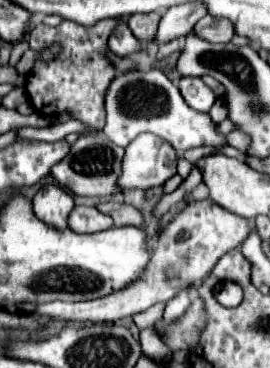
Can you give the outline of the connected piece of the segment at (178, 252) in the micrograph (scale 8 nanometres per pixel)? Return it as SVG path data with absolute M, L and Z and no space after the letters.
M212 200L188 202L184 212L180 212L158 236L152 262L140 280L126 286L124 290L112 292L110 296L90 300L90 302L48 302L38 304L36 314L54 320L82 320L82 322L116 322L120 318L134 316L148 310L158 302L172 300L180 290L198 286L218 264L220 256L242 246L242 242L252 232L248 218L228 212Z

